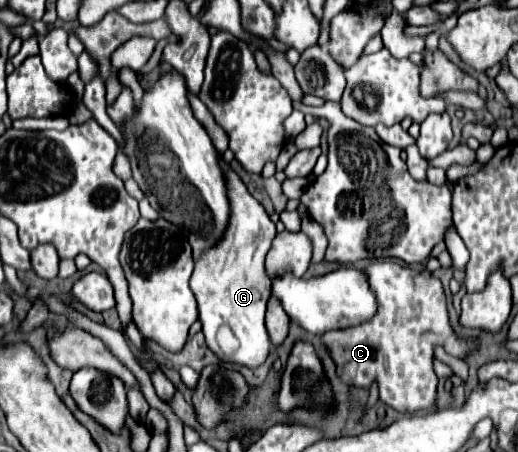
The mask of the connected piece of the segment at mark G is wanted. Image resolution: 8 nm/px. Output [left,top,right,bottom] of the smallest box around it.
[190,161,278,369]

